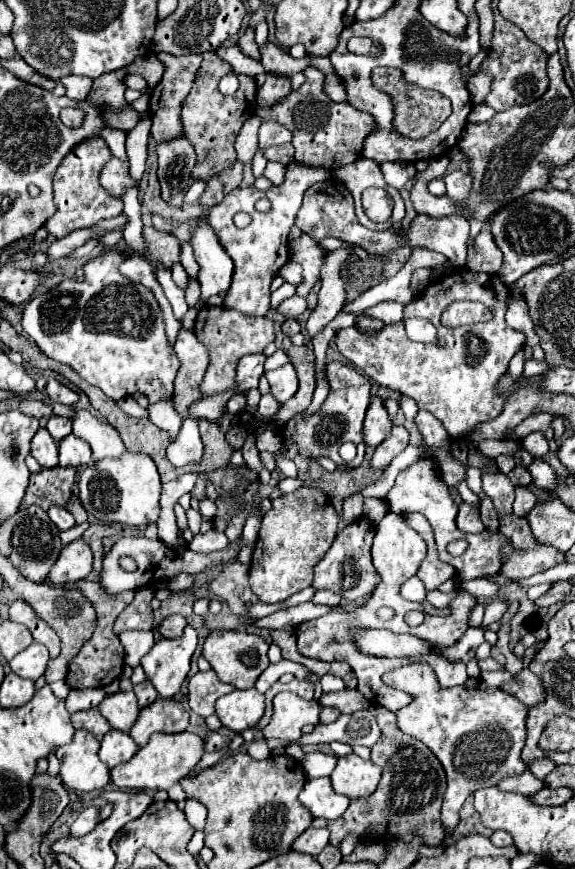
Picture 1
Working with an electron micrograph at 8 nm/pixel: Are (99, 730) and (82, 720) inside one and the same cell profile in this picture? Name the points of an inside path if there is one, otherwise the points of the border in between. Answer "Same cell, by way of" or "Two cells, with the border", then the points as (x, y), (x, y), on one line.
Same cell, by way of (96, 717)

